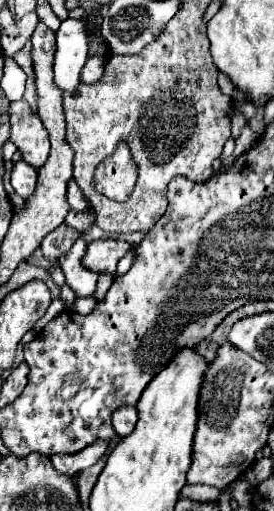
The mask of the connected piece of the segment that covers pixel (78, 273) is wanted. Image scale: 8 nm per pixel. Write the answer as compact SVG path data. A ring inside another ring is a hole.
M79 236L75 246L63 258L59 258L59 266L65 274L65 280L77 296L93 296L95 284L99 278L95 272L81 266L81 258L85 254L85 248L87 248L87 242L83 240L83 236Z

